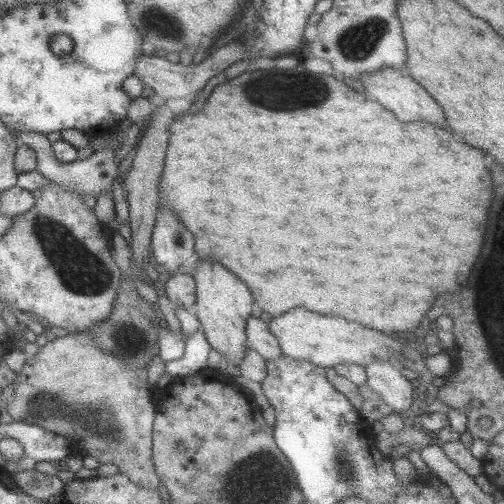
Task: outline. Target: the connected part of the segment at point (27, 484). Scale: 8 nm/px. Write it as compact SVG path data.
M26 469L13 474L15 484L26 494L34 498L48 501L52 495L62 493L65 483L58 475L46 475L36 469Z

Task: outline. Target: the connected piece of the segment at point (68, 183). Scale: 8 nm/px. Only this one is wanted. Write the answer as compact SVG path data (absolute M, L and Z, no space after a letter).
M32 131L13 132L13 137L18 144L26 144L26 146L30 146L36 152L36 171L42 177L46 177L48 181L52 181L52 183L56 183L56 185L60 185L64 189L70 189L70 191L76 189L80 193L88 193L88 195L95 196L96 199L104 191L112 192L112 187L114 187L114 181L118 175L118 162L114 160L114 156L117 154L117 148L121 148L119 135L120 132L103 137L106 140L105 149L94 151L90 158L86 158L86 160L77 159L74 162L65 163L55 158L54 152L52 151L52 143L50 143L46 135Z

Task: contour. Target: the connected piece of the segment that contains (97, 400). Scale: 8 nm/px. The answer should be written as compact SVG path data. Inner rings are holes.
M82 331L81 333L69 333L64 337L56 337L40 347L39 353L36 355L29 355L22 368L22 374L20 374L16 380L16 389L14 390L14 396L12 396L3 406L3 409L7 410L14 421L24 421L28 424L35 424L54 432L59 436L63 436L70 441L74 452L79 454L80 457L94 456L99 463L104 464L116 464L120 473L124 473L128 478L136 485L142 488L148 488L157 490L160 484L158 475L155 471L153 461L153 422L155 419L156 409L155 402L153 402L153 388L148 382L148 371L144 368L138 367L135 371L131 371L122 359L119 359L118 355L108 354L104 349L96 346L93 336L88 331Z

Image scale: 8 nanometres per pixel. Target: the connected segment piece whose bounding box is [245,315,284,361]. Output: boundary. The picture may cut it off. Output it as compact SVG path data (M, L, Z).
M250 315L247 318L245 331L248 344L253 346L266 361L274 360L280 355L284 355L278 339L272 334L268 323L260 319L260 317L256 318Z

